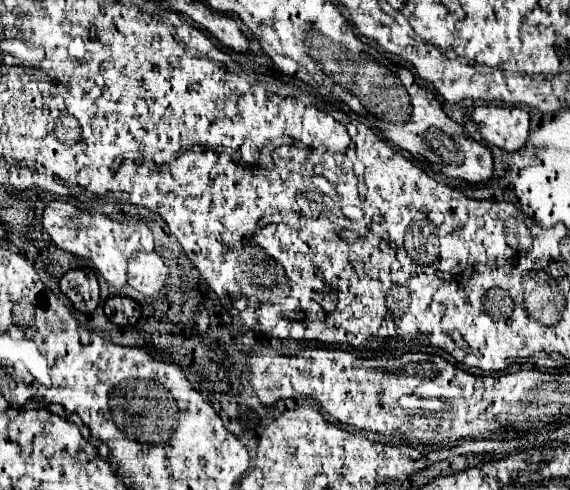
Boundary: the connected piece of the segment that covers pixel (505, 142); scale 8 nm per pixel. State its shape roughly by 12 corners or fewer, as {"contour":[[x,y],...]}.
{"contour":[[480,106],[474,122],[486,142],[520,150],[530,116],[518,106]]}

